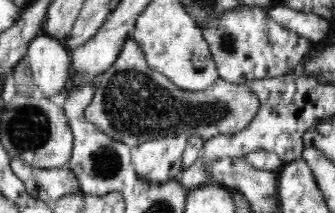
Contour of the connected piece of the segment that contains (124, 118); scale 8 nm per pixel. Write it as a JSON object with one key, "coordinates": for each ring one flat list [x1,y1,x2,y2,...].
{"coordinates":[[132,33,125,37,115,63,96,80,96,90,84,116,111,139,129,146,181,134,187,137,197,134,205,142,219,134,232,137,251,123,261,107,261,102,247,86,221,77,203,91,183,91,161,72,148,66,144,51]]}

